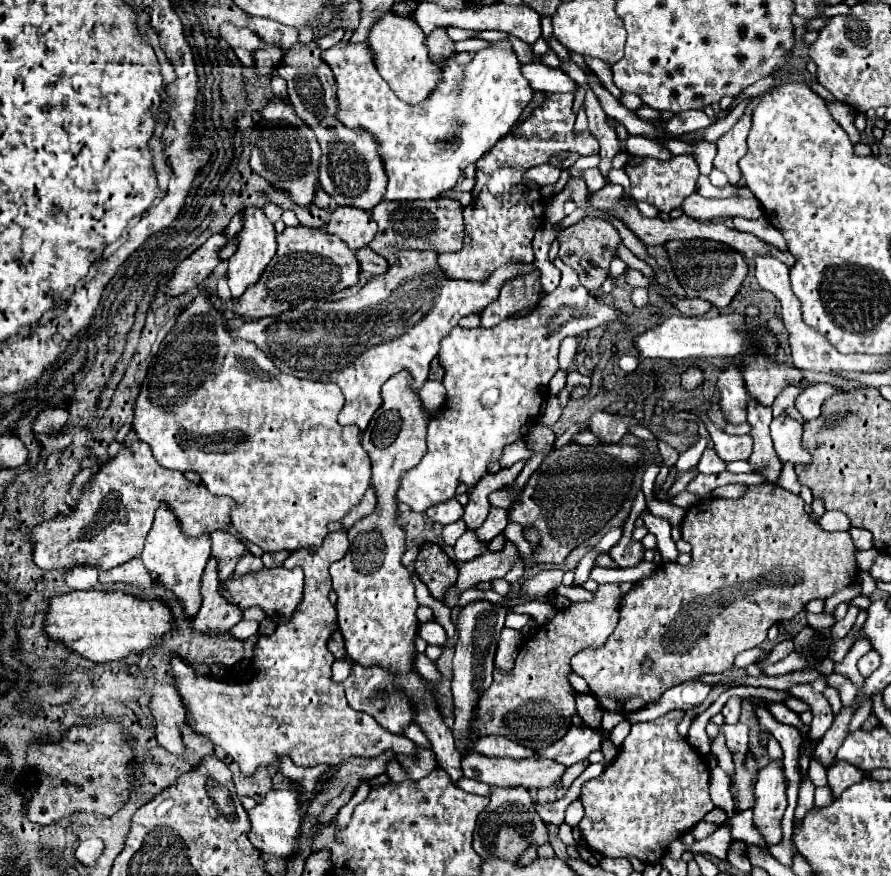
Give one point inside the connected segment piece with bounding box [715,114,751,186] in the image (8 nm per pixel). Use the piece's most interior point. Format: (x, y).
(730, 147)

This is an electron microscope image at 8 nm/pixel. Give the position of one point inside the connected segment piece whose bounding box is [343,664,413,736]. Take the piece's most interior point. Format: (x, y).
(369, 689)

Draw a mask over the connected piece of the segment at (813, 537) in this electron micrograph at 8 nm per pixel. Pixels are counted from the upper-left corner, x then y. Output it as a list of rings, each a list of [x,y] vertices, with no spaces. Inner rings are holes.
[[[755,484],[755,486],[749,486],[747,492],[745,492],[745,496],[741,496],[741,498],[705,498],[705,500],[699,500],[697,504],[693,504],[685,512],[685,518],[681,522],[681,536],[683,536],[685,542],[689,542],[693,546],[693,552],[691,552],[693,560],[687,566],[681,566],[677,562],[673,562],[673,564],[661,564],[657,568],[657,572],[655,572],[653,578],[635,582],[633,588],[625,594],[625,602],[623,602],[621,610],[619,610],[621,612],[619,624],[617,624],[615,632],[609,636],[609,640],[603,646],[599,646],[599,648],[587,648],[587,650],[575,654],[573,660],[571,660],[573,672],[587,680],[587,684],[591,688],[591,694],[599,700],[599,704],[601,704],[603,710],[629,714],[629,712],[635,712],[635,710],[647,706],[647,704],[657,702],[659,696],[667,688],[677,686],[677,684],[681,684],[681,682],[685,682],[689,678],[699,678],[703,674],[731,670],[733,668],[733,658],[737,654],[741,654],[743,650],[761,646],[763,640],[765,640],[767,630],[773,624],[791,620],[793,616],[797,616],[805,608],[805,604],[809,600],[815,600],[815,598],[827,600],[831,594],[839,592],[841,588],[851,586],[853,584],[853,578],[857,576],[857,560],[855,560],[857,548],[853,546],[853,540],[851,540],[849,532],[827,532],[827,530],[819,528],[819,524],[813,522],[803,512],[803,500],[797,494],[787,492],[787,490],[779,488],[779,486],[771,486],[771,484]],[[643,658],[651,658],[655,662],[651,670],[643,670],[641,668],[641,660]]]

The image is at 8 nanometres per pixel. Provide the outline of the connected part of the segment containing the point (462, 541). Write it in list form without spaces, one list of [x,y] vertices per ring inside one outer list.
[[[467,528],[467,530],[463,532],[463,536],[457,540],[457,544],[453,546],[455,556],[457,556],[459,560],[463,560],[463,562],[477,558],[477,556],[483,554],[487,548],[489,548],[489,542],[479,540],[479,538],[475,536],[475,530],[471,530],[471,528]]]

